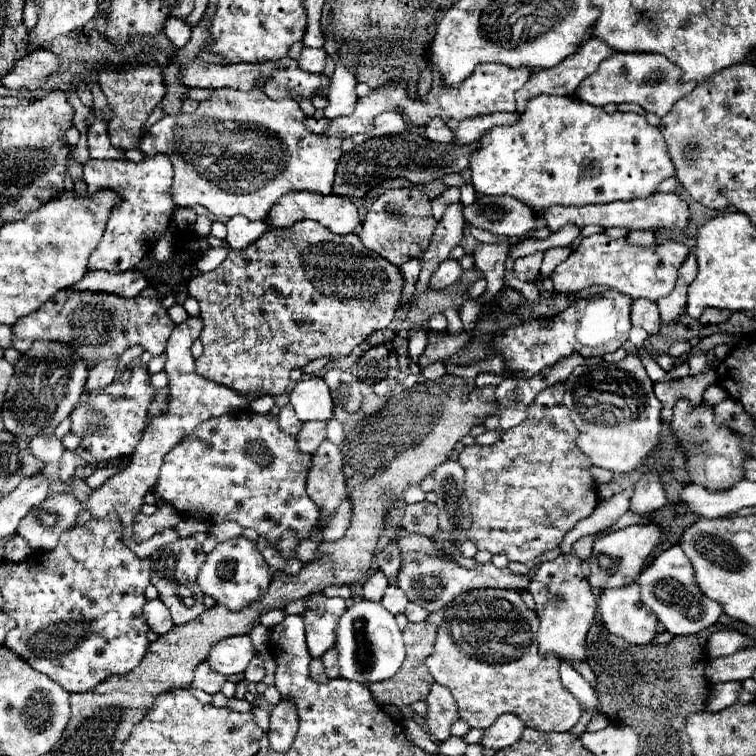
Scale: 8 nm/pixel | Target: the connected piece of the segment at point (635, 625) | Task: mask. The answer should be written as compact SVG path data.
M639 584L601 590L599 612L605 628L629 644L649 644L657 634L657 616L639 600Z

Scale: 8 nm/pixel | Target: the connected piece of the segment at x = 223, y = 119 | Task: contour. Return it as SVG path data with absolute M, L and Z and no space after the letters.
M219 88L219 90L213 90L211 96L203 102L199 102L199 108L191 114L177 114L177 116L163 116L149 132L147 136L141 138L141 144L139 144L139 150L145 154L145 156L155 156L155 154L167 154L171 158L171 164L175 168L175 176L173 176L173 184L171 184L171 198L177 206L205 206L213 216L221 218L231 218L231 216L245 216L247 220L255 222L255 220L265 220L267 214L269 214L269 208L287 192L291 190L309 190L309 192L323 192L323 194L331 194L331 188L333 188L333 176L335 176L335 168L337 168L337 162L343 154L341 150L341 138L337 136L319 136L319 134L313 134L305 128L303 120L307 116L301 112L297 100L293 98L285 98L285 100L271 100L269 96L265 96L263 92L259 92L259 88L253 88L249 92L241 92L241 90L235 90L235 88Z

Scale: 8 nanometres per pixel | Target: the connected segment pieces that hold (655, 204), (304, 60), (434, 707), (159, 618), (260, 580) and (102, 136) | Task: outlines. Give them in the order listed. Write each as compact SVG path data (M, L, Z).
M675 192L669 194L653 194L641 200L627 200L627 202L613 202L613 204L595 204L595 206L581 206L581 208L565 208L565 206L553 206L545 208L545 212L539 212L545 216L547 226L551 232L557 232L561 226L573 222L577 226L587 226L587 224L597 224L603 228L609 226L625 226L631 230L637 228L667 228L667 230L683 230L687 228L691 220L689 204Z
M303 48L297 64L307 72L323 72L327 64L327 52L323 48Z
M433 684L427 696L427 728L435 742L443 742L451 736L451 726L459 718L457 704L449 692L449 688L441 684Z
M147 600L145 608L143 608L143 616L145 616L145 622L149 624L149 628L157 634L165 634L173 628L169 610L165 608L165 604L161 604L161 600Z
M239 536L235 540L217 544L215 550L211 554L207 554L207 560L199 572L197 584L205 594L213 596L217 600L217 604L227 606L229 610L239 610L239 608L245 608L247 604L251 604L253 600L261 598L267 592L271 578L273 578L273 570L263 560L257 546L251 540Z
M93 112L95 122L89 128L89 152L91 158L109 158L109 160L125 160L125 152L115 148L107 136L107 122L103 120L101 112Z

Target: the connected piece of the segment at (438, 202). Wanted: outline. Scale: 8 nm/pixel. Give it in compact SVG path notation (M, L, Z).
M451 186L451 188L445 188L445 192L441 192L435 200L431 200L433 216L439 220L439 218L443 216L443 212L445 212L445 208L447 208L449 204L455 204L455 200L457 200L457 192L455 192L455 188L453 188L453 186Z

